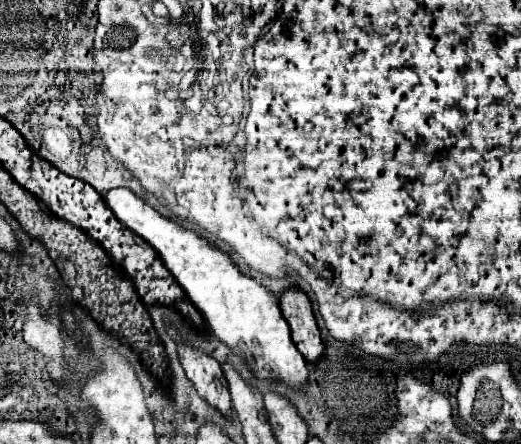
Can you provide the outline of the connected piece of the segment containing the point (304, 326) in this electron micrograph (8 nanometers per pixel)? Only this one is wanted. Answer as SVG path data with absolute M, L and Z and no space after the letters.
M288 290L280 298L280 310L292 330L292 340L308 362L316 362L324 356L324 344L316 326L310 302L300 290Z

